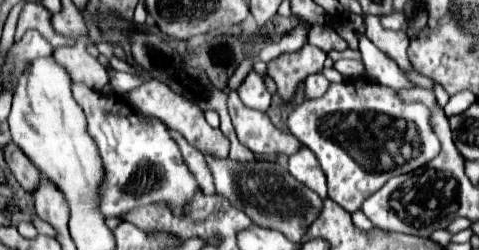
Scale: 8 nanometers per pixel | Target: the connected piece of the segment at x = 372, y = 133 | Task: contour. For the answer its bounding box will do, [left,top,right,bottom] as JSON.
[289,80,441,212]

